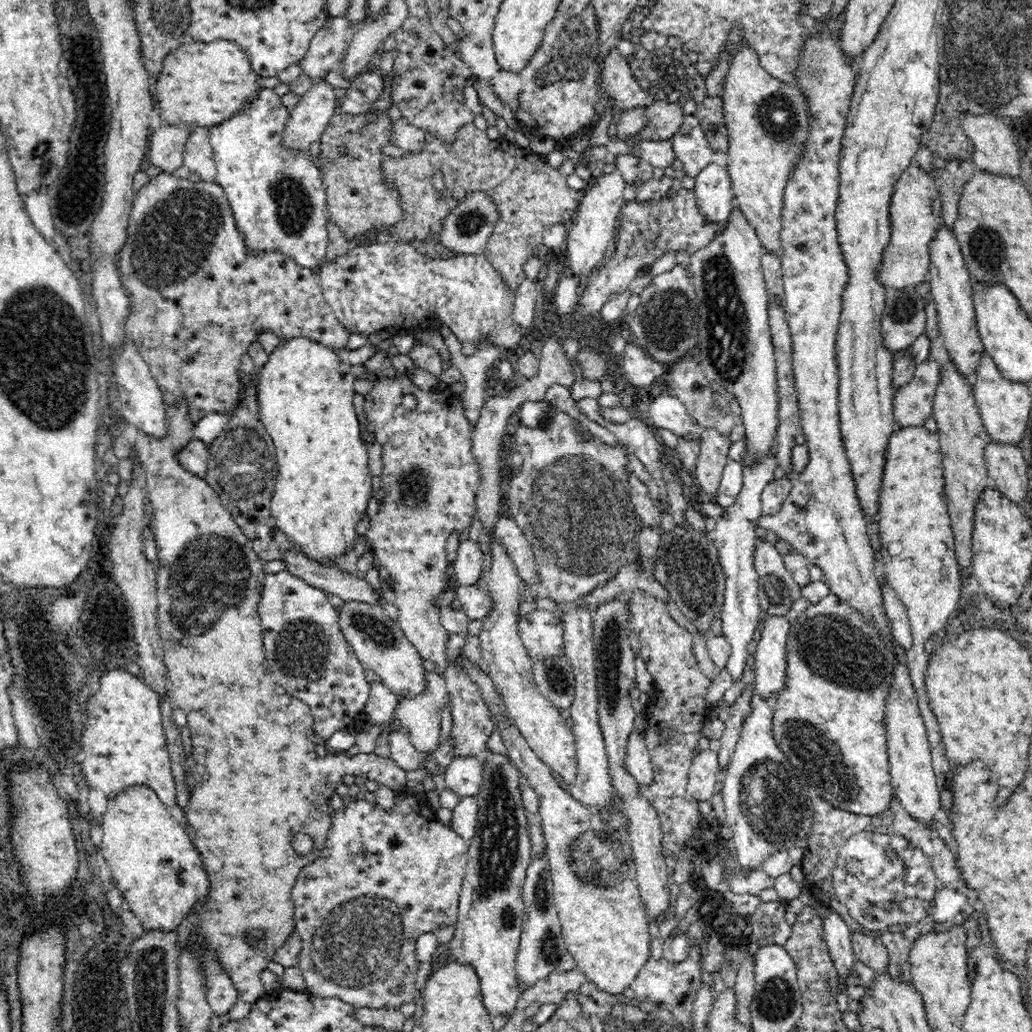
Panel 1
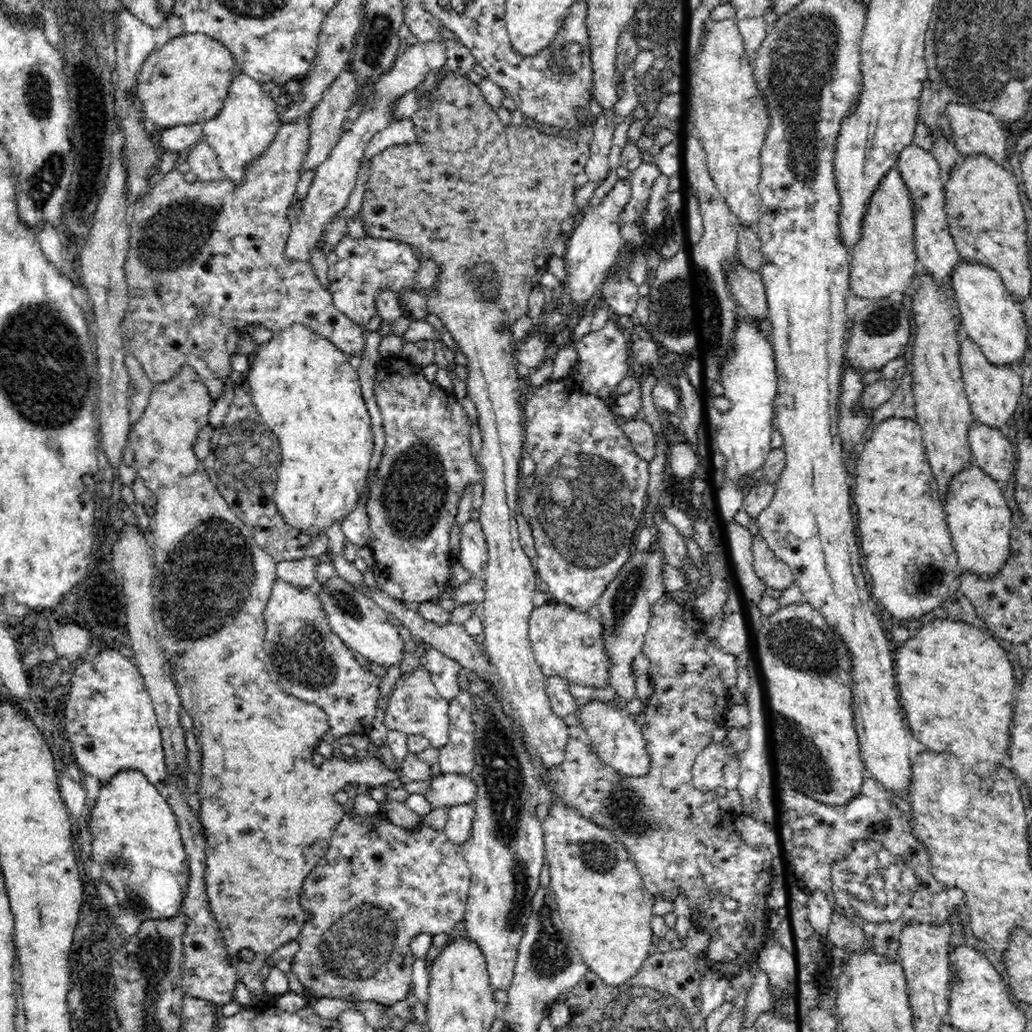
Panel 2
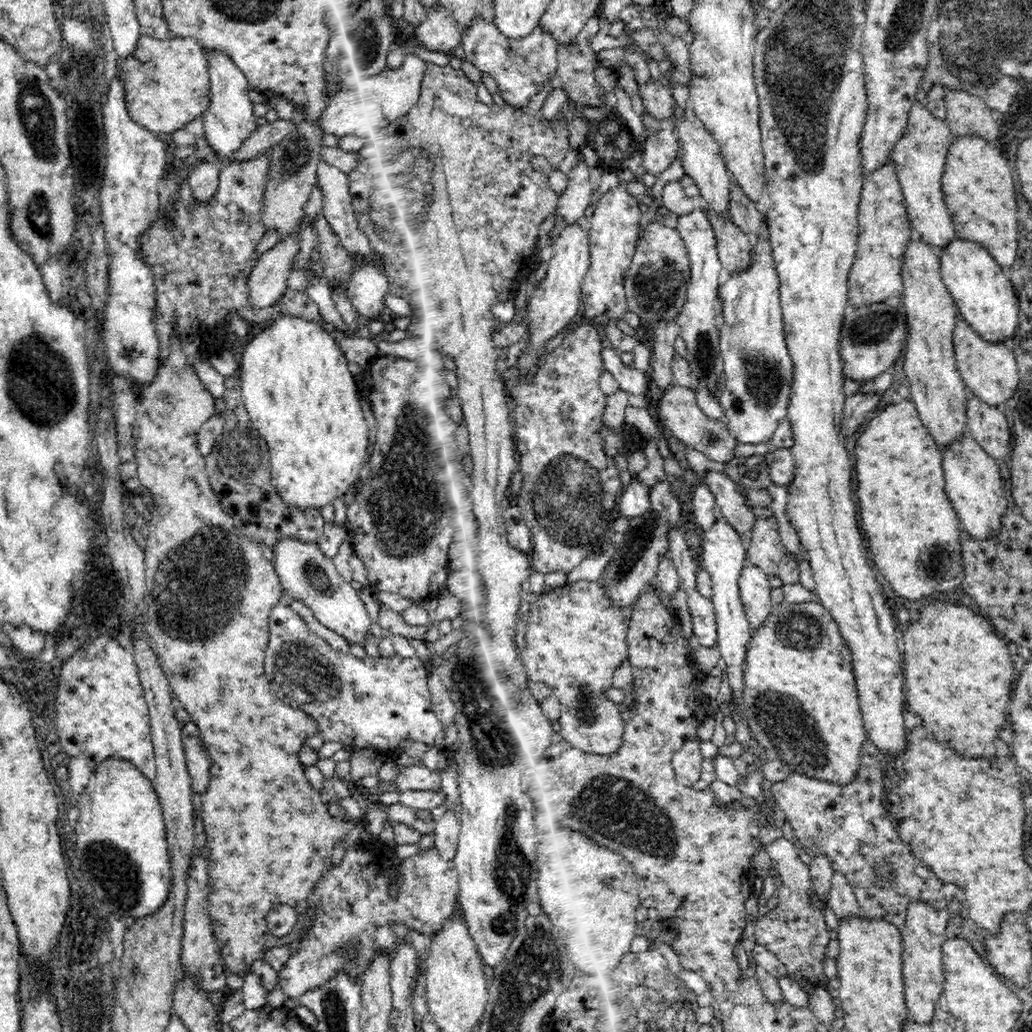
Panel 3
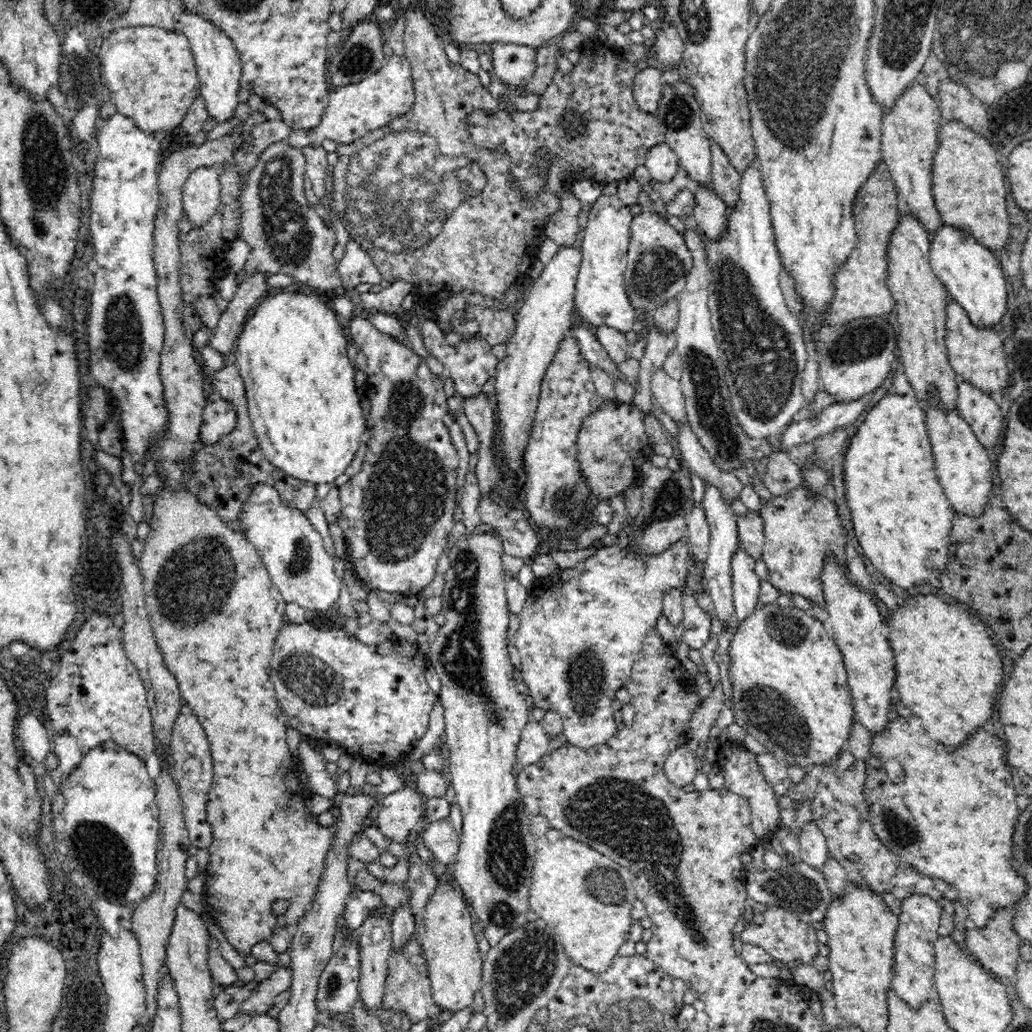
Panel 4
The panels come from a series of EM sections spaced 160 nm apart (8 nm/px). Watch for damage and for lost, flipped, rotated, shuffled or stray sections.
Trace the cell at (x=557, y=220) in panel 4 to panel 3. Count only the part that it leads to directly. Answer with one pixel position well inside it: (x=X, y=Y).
(x=571, y=206)

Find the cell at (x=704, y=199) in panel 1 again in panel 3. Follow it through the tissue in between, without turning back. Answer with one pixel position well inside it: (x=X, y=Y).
(x=698, y=319)

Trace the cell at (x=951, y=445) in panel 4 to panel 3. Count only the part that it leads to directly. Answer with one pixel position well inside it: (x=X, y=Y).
(x=973, y=483)

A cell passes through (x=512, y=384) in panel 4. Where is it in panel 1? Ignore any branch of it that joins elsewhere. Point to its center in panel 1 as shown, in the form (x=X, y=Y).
(x=590, y=231)

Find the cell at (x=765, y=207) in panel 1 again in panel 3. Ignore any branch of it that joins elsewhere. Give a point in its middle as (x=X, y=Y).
(x=723, y=93)

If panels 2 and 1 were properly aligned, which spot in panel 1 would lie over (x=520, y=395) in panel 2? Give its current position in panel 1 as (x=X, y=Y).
(x=510, y=396)

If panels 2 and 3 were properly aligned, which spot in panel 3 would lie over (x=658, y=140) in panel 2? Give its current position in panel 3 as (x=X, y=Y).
(x=640, y=138)

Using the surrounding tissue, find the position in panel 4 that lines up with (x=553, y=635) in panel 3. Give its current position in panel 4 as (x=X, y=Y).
(x=554, y=639)

